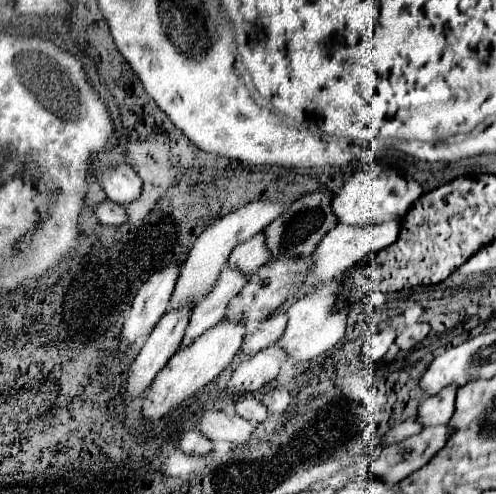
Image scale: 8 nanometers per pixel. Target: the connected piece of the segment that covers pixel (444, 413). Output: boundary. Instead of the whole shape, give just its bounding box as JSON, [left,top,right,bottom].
[418,385,458,425]

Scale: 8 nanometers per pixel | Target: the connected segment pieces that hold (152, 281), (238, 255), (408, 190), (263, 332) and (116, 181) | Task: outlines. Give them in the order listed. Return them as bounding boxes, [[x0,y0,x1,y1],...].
[[120,261,182,349],[228,233,268,275],[332,169,424,225],[242,311,288,353],[94,163,142,205]]

